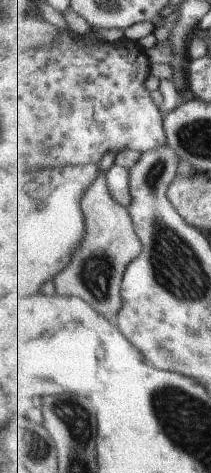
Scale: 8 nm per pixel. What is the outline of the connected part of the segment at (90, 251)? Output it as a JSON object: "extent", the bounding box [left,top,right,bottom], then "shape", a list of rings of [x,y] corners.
{"extent":[51,152,143,322],"shape":[[[118,152],[105,154],[98,164],[99,176],[87,188],[82,201],[83,214],[86,218],[85,240],[81,242],[77,253],[73,254],[71,264],[55,276],[51,285],[58,294],[83,298],[87,304],[103,312],[103,316],[113,322],[122,310],[122,282],[127,266],[143,253],[143,242],[138,236],[129,208],[121,206],[109,190],[107,172],[113,168],[117,154]]]}

